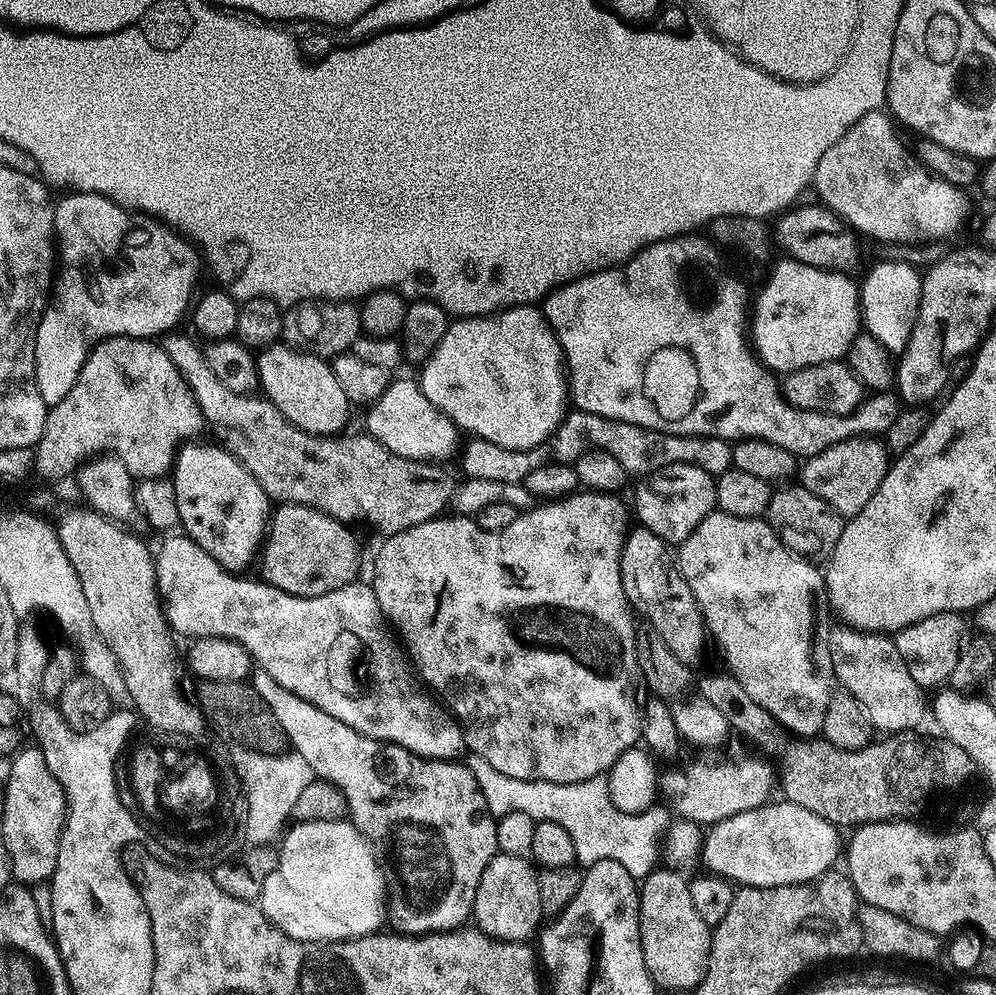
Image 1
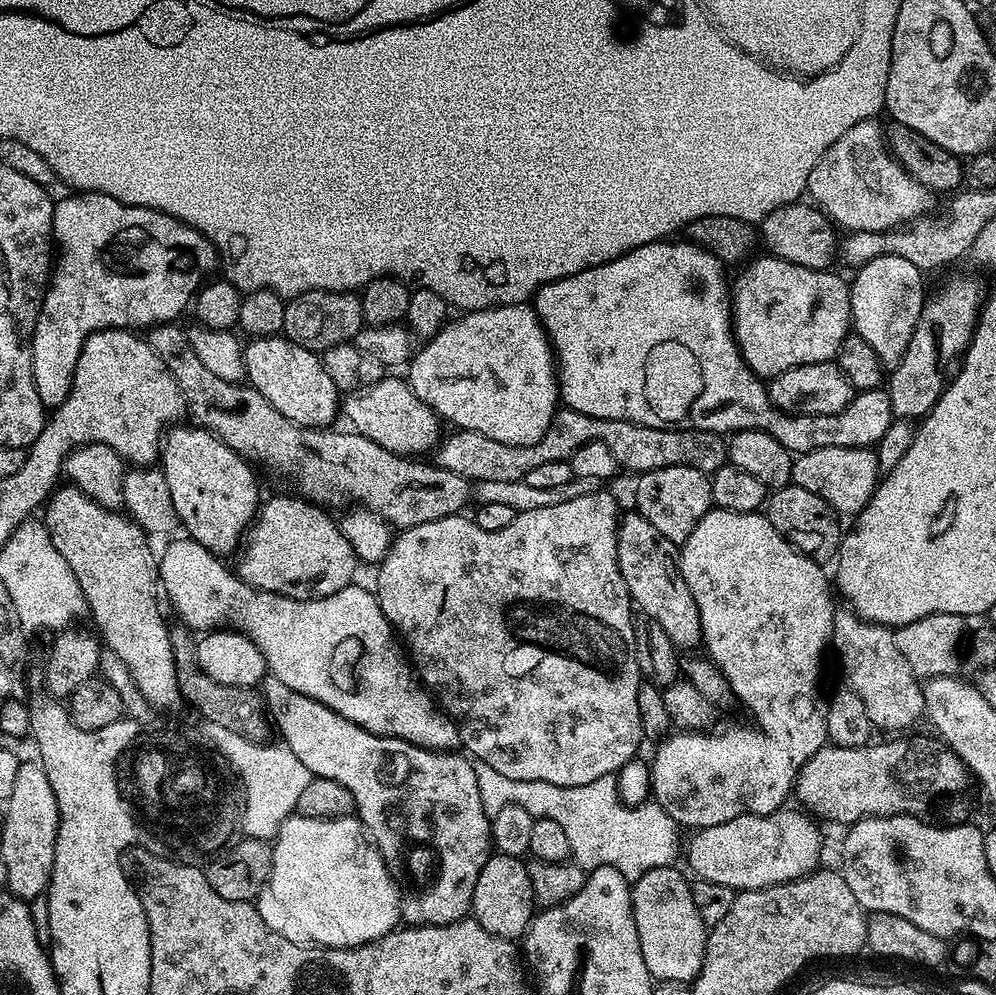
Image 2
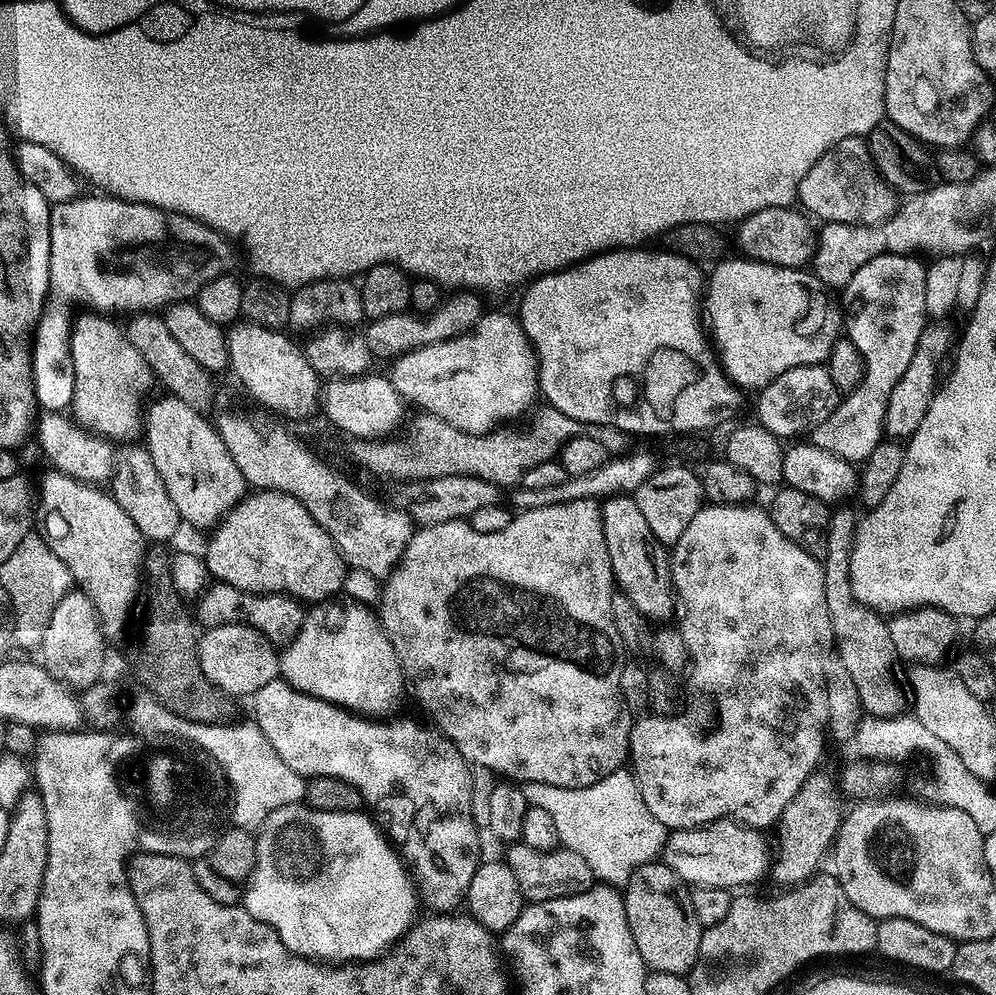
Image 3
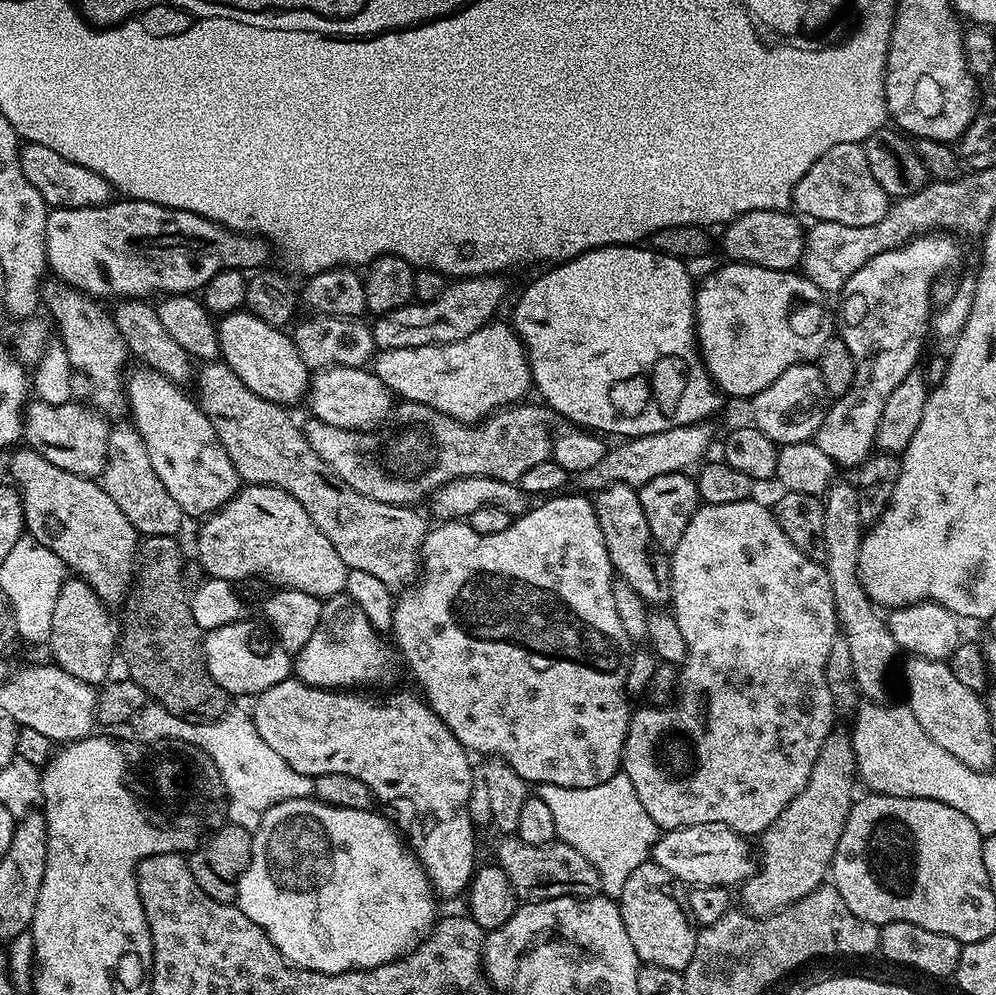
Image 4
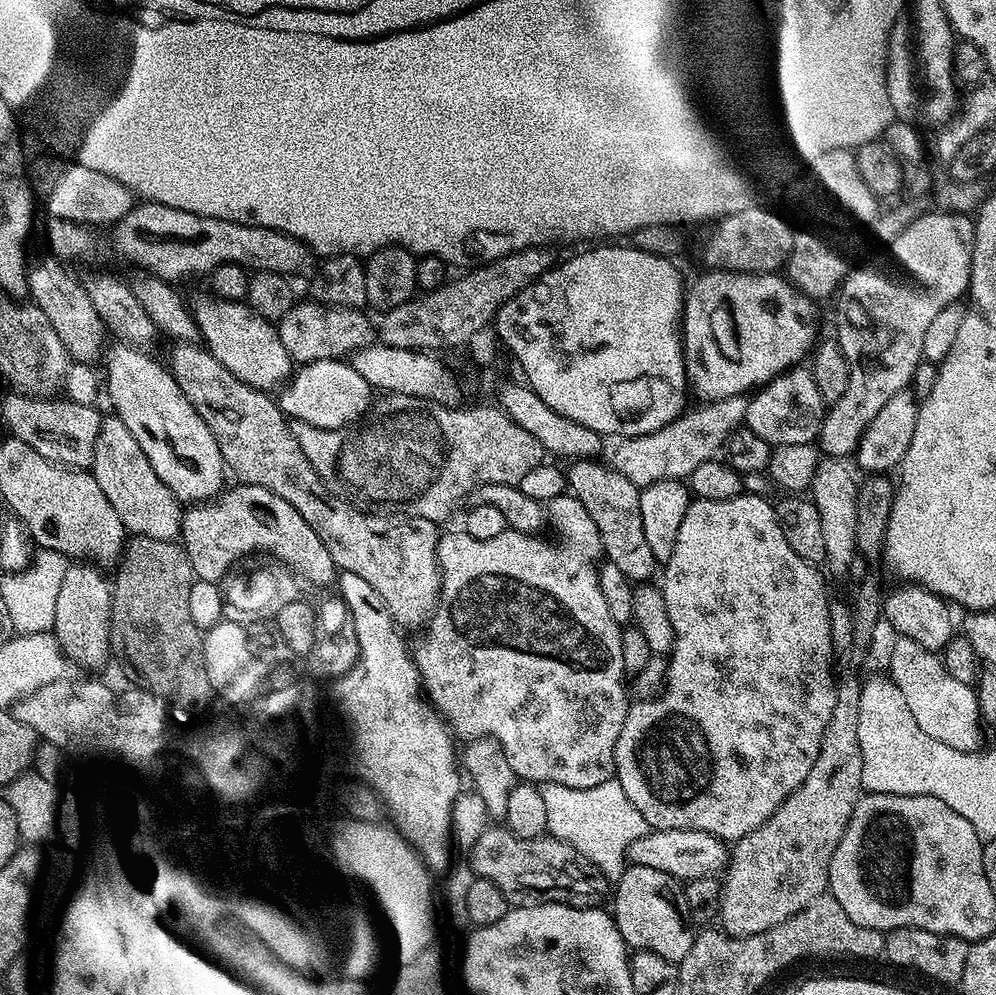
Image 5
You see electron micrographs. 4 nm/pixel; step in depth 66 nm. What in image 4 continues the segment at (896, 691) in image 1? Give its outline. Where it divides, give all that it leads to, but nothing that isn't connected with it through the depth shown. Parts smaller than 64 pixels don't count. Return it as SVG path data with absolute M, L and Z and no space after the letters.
M833 483L822 497L826 514L826 550L822 563L824 573L828 576L842 644L848 647L846 659L852 666L852 679L865 701L880 702L885 699L883 696L888 688L888 667L891 666L892 659L898 656L898 649L881 609L873 604L860 587L860 577L856 573L856 556L860 552L862 539L858 494L855 483L840 483Z

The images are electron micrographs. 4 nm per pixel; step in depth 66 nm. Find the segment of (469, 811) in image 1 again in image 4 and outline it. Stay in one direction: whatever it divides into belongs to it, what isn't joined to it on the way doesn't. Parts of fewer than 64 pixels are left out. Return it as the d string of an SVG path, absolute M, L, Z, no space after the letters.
M285 678L255 697L256 705L250 708L250 715L263 741L299 774L313 778L322 774L350 774L350 778L361 780L373 797L392 811L391 819L427 874L433 893L437 897L456 896L459 892L461 895L478 867L476 832L468 813L468 803L472 800L469 753L419 695L396 692L385 700L367 700L356 695L360 694L312 688L301 680Z

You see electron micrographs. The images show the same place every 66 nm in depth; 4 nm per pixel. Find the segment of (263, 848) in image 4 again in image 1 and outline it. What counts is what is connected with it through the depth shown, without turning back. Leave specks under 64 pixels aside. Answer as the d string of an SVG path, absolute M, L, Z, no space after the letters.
M347 819L335 820L334 822L306 822L305 824L293 823L292 829L285 831L282 836L284 845L279 845L276 869L266 878L264 889L260 891L259 907L262 909L268 921L276 928L280 928L290 938L295 940L346 940L357 936L367 936L375 933L376 928L382 924L382 900L376 897L376 887L382 884L382 872L378 867L378 861L364 836Z

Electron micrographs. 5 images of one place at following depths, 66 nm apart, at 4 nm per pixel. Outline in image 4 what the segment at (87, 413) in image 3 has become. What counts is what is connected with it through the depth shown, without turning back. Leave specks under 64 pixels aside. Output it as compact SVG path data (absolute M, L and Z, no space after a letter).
M55 278L49 279L43 285L42 296L46 301L46 308L48 304L57 326L60 327L58 340L64 345L73 369L77 373L84 372L85 378L88 379L88 388L92 391L91 407L108 418L120 416L123 412L125 415L124 363L130 360L130 353L113 317L107 311L104 313L104 308L100 305L103 303L97 302L93 297L85 296L83 292L77 292L69 284L62 284Z

